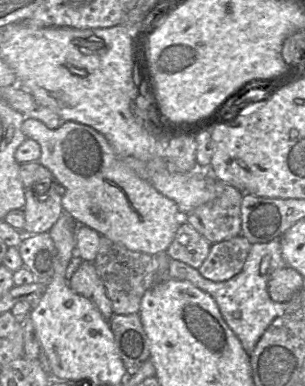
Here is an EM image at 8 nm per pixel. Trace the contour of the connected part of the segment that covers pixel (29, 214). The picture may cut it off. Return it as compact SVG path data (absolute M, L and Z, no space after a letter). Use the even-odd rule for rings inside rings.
M52 181L47 190L48 196L39 200L32 190L25 189L24 211L24 235L36 235L49 232L54 224L64 213L62 197L65 193L64 187L57 181Z

